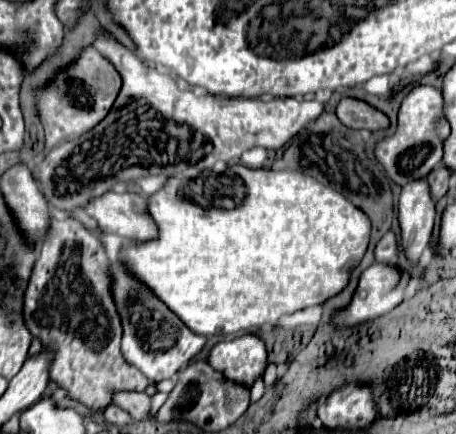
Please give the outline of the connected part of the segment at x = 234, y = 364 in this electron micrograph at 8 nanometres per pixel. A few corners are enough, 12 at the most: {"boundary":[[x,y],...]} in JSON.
{"boundary":[[259,337],[217,343],[209,363],[227,379],[251,389],[267,369]]}

